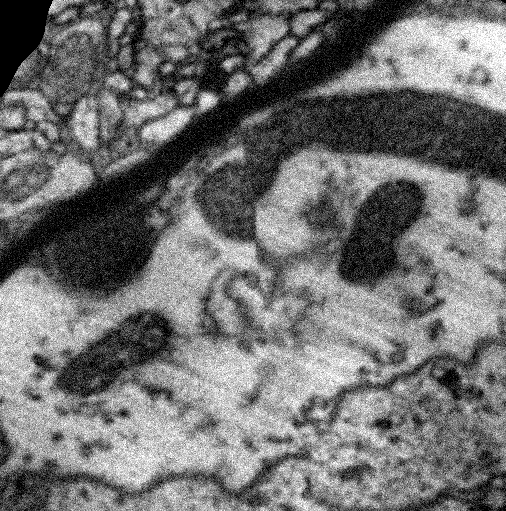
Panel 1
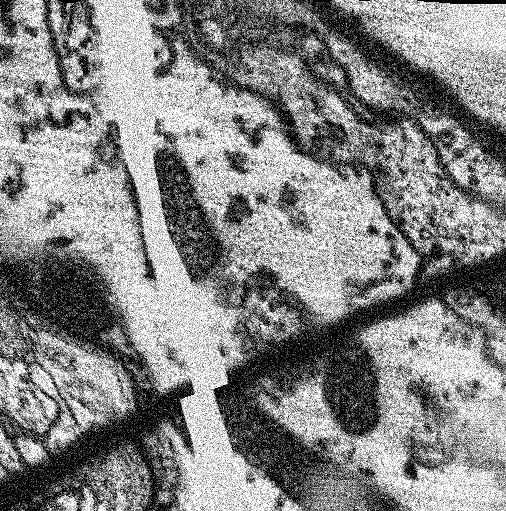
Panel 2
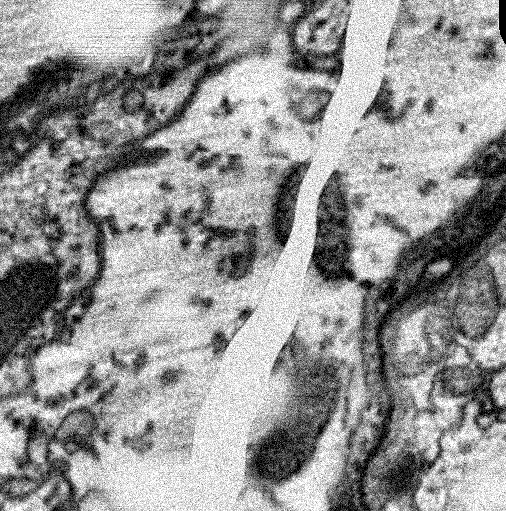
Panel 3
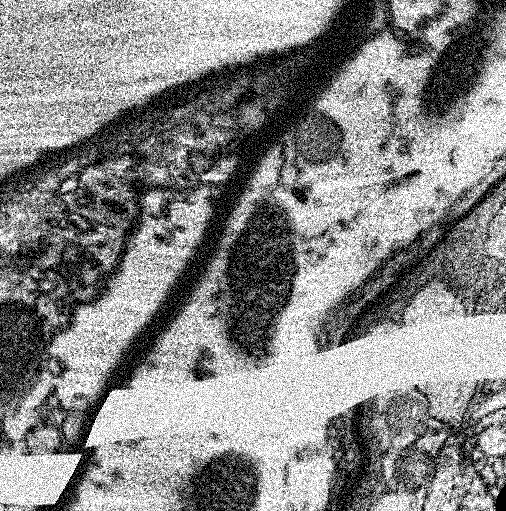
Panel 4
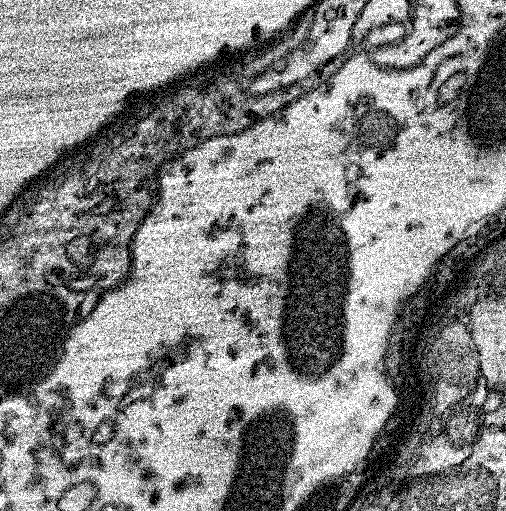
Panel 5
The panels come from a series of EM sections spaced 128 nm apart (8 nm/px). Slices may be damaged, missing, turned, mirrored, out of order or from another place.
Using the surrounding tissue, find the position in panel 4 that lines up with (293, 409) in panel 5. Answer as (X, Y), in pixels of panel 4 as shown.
(249, 473)

